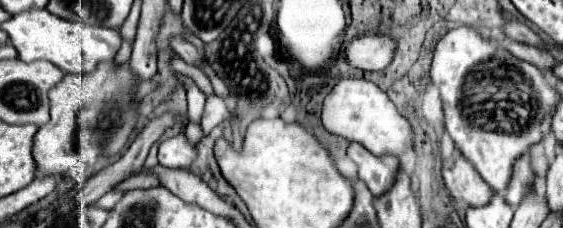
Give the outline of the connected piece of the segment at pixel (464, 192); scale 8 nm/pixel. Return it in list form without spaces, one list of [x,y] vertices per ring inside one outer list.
[[[454,148],[450,158],[442,160],[442,178],[452,198],[462,198],[468,206],[486,204],[492,198],[490,186],[458,148]]]

